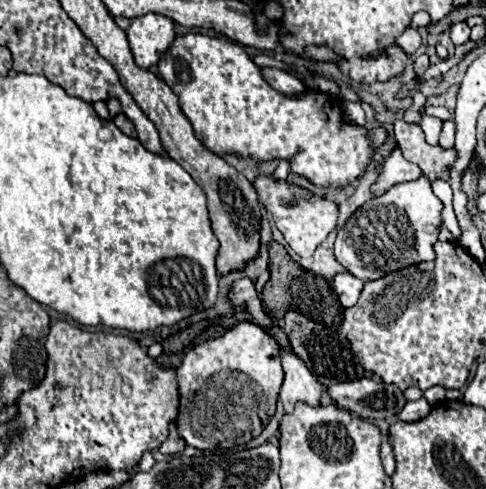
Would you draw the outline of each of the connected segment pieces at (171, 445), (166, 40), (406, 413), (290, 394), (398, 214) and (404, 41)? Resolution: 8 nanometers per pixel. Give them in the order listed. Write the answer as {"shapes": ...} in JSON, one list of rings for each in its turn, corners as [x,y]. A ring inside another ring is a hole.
{"shapes":[[[[173,421],[169,425],[168,439],[160,445],[160,451],[162,451],[164,455],[178,455],[178,453],[184,451],[184,447],[186,447],[186,443],[184,443],[184,439],[178,435],[176,423]]],[[[146,13],[130,21],[126,35],[136,65],[148,69],[156,65],[158,57],[172,45],[174,21],[164,15]]],[[[420,397],[418,401],[410,401],[404,405],[404,409],[398,413],[398,419],[402,421],[420,421],[430,413],[430,405],[424,397]]],[[[282,349],[282,365],[284,365],[284,385],[280,389],[280,401],[284,403],[284,411],[292,413],[298,401],[308,405],[320,405],[322,385],[312,377],[298,355],[292,355]]],[[[420,177],[412,183],[400,183],[388,189],[382,197],[374,197],[364,203],[342,229],[334,243],[334,255],[340,265],[362,281],[374,281],[390,271],[432,261],[434,243],[438,241],[438,229],[442,201],[432,193],[430,181]]],[[[408,27],[408,29],[396,39],[396,43],[398,43],[408,55],[412,55],[412,53],[420,47],[420,33],[418,33],[416,29]]]]}

